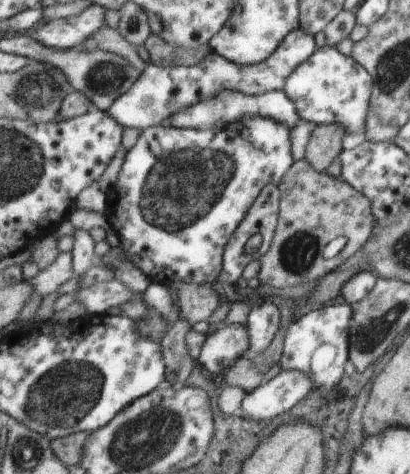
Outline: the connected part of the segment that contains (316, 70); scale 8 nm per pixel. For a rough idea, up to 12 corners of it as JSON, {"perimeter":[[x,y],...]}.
{"perimeter":[[326,44],[289,75],[302,119],[365,133],[373,85]]}

